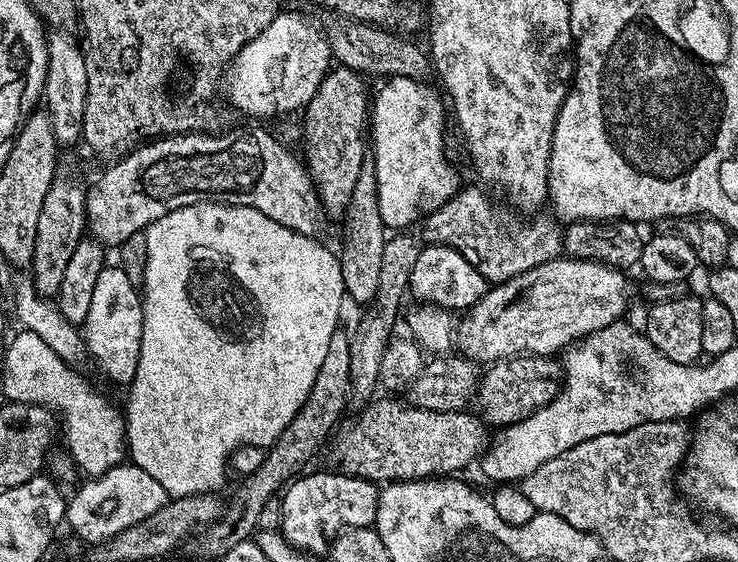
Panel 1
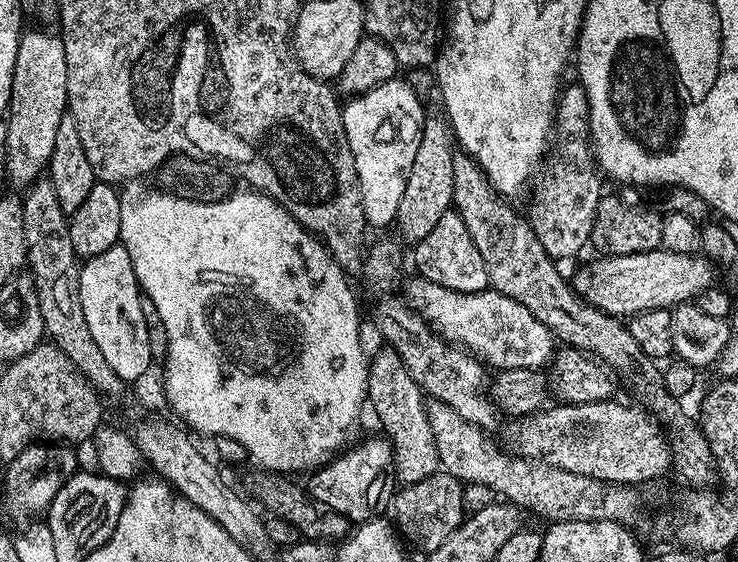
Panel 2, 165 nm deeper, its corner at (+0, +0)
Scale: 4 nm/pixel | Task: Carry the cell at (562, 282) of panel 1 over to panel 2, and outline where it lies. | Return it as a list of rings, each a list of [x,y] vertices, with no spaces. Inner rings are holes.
[[[655,248],[642,254],[626,254],[625,256],[606,256],[596,258],[593,264],[588,264],[574,279],[574,288],[577,293],[593,308],[599,308],[610,316],[617,318],[631,318],[639,312],[649,312],[659,308],[669,310],[677,304],[687,304],[695,301],[702,290],[713,287],[712,280],[718,275],[717,269],[711,260],[703,254],[674,254],[665,248]]]

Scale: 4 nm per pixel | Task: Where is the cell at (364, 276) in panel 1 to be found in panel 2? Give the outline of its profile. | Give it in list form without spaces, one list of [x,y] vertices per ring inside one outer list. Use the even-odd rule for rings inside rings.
[[[384,346],[368,365],[367,403],[372,404],[376,416],[380,419],[383,435],[392,442],[392,459],[396,470],[397,485],[422,482],[441,471],[438,447],[428,417],[428,404],[425,393],[410,378],[402,358],[393,348]]]

